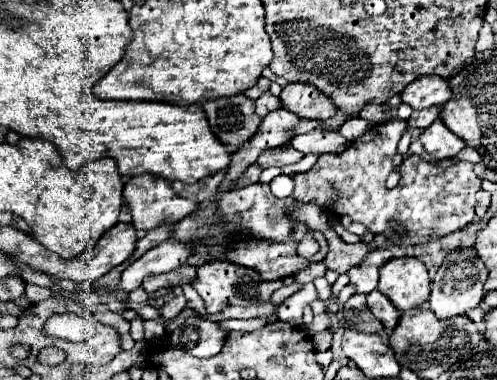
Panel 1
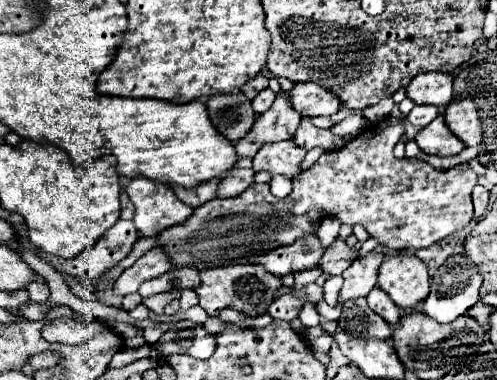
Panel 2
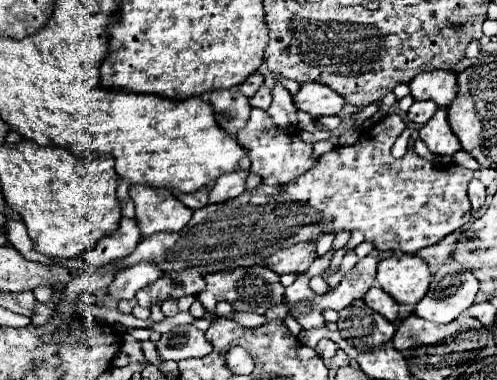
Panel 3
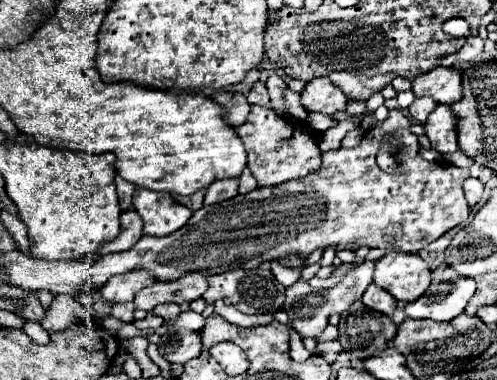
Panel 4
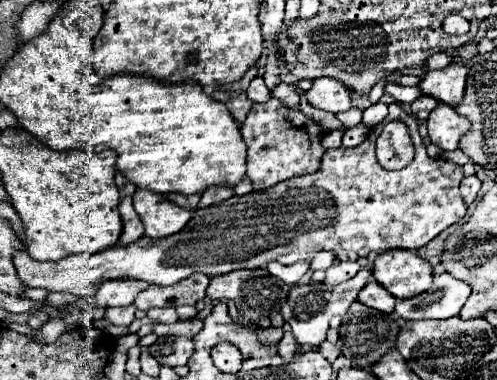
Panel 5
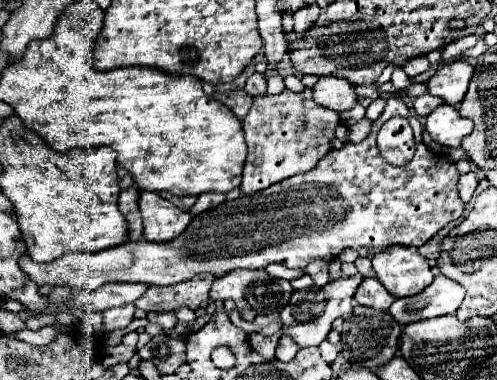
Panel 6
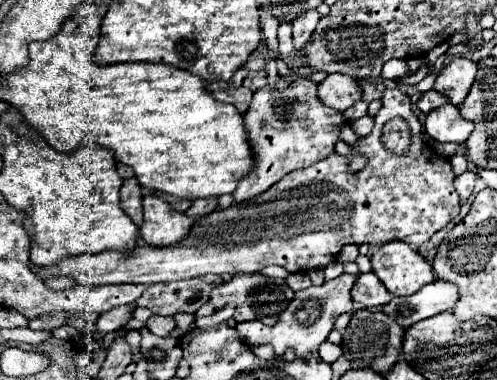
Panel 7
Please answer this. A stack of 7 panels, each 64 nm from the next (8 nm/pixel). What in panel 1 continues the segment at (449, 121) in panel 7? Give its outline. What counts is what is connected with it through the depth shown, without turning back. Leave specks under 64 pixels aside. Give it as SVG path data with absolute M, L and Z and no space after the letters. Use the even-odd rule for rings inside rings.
M440 118L422 130L420 142L422 142L424 150L438 160L452 158L466 146L464 140L458 138L454 132L450 132Z

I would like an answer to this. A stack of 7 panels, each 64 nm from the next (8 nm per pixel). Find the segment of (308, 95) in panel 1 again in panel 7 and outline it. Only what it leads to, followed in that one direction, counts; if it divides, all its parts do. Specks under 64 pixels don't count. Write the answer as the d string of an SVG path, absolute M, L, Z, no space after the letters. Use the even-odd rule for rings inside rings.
M328 74L326 80L318 84L318 96L320 100L324 100L324 104L344 112L362 98L362 88L352 76Z

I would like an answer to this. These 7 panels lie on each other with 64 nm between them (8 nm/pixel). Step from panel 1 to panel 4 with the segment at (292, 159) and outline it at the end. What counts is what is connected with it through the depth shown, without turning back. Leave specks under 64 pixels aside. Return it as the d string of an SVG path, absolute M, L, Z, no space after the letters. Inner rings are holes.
M252 106L248 120L236 128L240 134L246 152L248 152L248 168L252 176L258 182L258 188L262 186L276 186L294 178L308 176L310 172L316 172L320 168L320 148L314 136L314 130L300 120L294 120L292 116L280 116L272 108L264 106ZM284 126L292 126L292 132L284 136Z

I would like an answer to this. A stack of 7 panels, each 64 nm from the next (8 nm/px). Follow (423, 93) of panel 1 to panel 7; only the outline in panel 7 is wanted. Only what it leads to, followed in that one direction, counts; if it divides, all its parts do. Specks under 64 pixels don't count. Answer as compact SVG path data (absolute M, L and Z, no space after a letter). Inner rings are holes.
M456 58L448 66L444 66L436 78L434 90L448 96L448 100L458 106L470 92L476 80L478 66L468 58Z

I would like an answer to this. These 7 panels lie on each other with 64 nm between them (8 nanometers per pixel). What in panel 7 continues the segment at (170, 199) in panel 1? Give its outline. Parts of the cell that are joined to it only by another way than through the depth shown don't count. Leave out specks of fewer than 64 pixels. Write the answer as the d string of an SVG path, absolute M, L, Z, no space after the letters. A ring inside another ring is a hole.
M152 192L144 194L142 206L144 206L144 222L140 226L140 234L144 244L148 246L154 248L176 246L188 236L194 224L190 216L170 208L168 202L154 196Z

